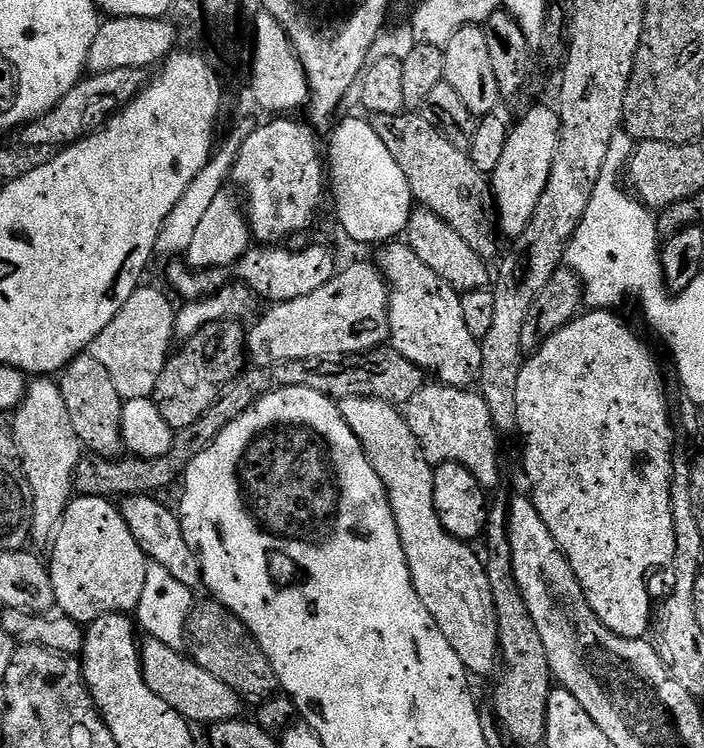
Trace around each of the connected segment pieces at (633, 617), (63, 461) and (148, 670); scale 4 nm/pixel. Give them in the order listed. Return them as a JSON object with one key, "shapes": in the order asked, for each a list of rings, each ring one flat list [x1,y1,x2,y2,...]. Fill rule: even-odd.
{"shapes":[[[588,310,562,326,525,359,524,369,516,383,516,428,524,435,524,472,532,487,530,499,542,514,542,522,554,534,554,542,564,552,574,574,579,578,586,602,608,629,622,638,639,640,650,632,654,601,663,597,676,580,674,570,674,514,670,506,672,489,672,428,668,425,668,396,664,393,664,376,656,356,636,337,628,324,623,324,612,310]],[[36,378,29,383,28,395,20,404,20,407,16,409,14,415,10,420,12,426,12,437,16,443,16,453,20,456,20,462,24,465,24,478,26,481,27,491,30,493,30,540,34,545,45,544,45,546,53,543,56,531,60,529,61,522,64,521,64,512,68,508,68,504,74,499,74,481,76,479,76,468,80,465,82,459,82,445,78,434,74,434,74,425,70,423,70,410,66,410,66,402,62,398,60,393,60,385,55,379,52,378]],[[148,638,142,644,140,665,144,668,144,677,150,690,154,690,154,694,158,694,162,702,178,710,178,714,193,725,211,726,218,722,237,719,241,715,242,701,237,692,230,690,226,682,218,682,214,674,202,670,202,666,198,666,195,660,183,651]]]}

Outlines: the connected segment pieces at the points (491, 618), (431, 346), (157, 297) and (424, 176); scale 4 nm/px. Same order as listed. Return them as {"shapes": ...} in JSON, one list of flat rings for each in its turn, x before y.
{"shapes":[[[346,398,339,401,339,406,342,418,346,418,350,430,360,439,360,445,364,447,368,461,374,466,378,478,382,478,394,514,394,522,398,526,402,550,406,554,412,585,418,598,422,598,422,606,430,610,430,618,434,618,438,630,442,630,442,638,446,638,446,642,454,646,454,654,462,658,469,673,473,677,488,675,491,677,497,671,500,659,494,598,490,594,490,584,484,573,481,557,479,555,476,557,468,549,471,547,465,541,454,538,444,531,440,519,437,518,436,507,433,506,433,465,429,464,428,459,422,454,407,419,397,405,374,398]],[[388,242,380,250,381,252,374,257,374,263,390,289,388,330,391,347,395,348,398,354,402,354,402,358,410,361,415,368,445,384,447,388,467,389,471,385,468,383,471,380,473,383,480,375,482,350,480,341,466,330,466,323,463,322,461,293,446,282,442,282,442,278,438,278,438,274,434,274,434,270,430,270,430,266,426,266,426,262,422,262,422,258,418,258,418,254,414,254,406,242]],[[141,286,134,294,130,294,126,306,122,306,122,310,114,314,114,322,110,322,110,326,106,326,106,330,102,330,98,338,94,338,90,354,98,358,98,362,102,362,102,367,110,373,110,382,114,382,114,390,118,390,121,400,147,400,154,394,158,378,162,378,162,370,170,359,168,351,172,348,172,339,178,335,176,314,177,309,172,308,171,302,158,289]],[[422,114,372,116,370,121,405,174,413,201,448,223,474,254,486,262,491,261,498,237,494,192,485,173,474,170,474,162,470,162,467,151,450,143]]]}

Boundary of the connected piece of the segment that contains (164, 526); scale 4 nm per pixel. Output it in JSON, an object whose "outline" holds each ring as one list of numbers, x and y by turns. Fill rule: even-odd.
{"outline":[[155,495,147,496,125,496,118,504,122,518,126,526,130,526,130,534,138,542,138,546,152,564,162,566,162,570,182,582,182,586,193,590,199,589,202,584,202,573,200,570,200,558,195,548,186,542,186,534,180,525,179,515,172,512]]}

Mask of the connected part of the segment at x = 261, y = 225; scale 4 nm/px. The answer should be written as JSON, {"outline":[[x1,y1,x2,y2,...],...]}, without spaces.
{"outline":[[268,118,265,124,257,123,242,142,231,168,231,183,236,183,244,191,243,203,246,205,251,239,260,246,276,246,292,234,307,233,320,206,320,199,326,196,326,164,322,159,321,145,319,148,311,134,292,119,296,118]]}

